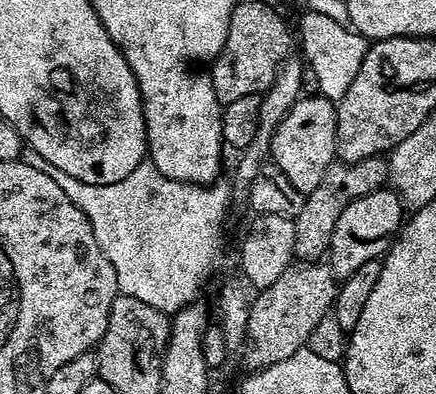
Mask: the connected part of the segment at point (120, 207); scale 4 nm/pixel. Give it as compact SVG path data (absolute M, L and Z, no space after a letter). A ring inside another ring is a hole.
M26 147L23 159L27 166L35 166L52 178L67 198L87 214L91 222L91 230L95 234L95 242L99 242L99 250L107 254L107 262L115 266L117 286L122 296L139 298L139 302L147 302L147 306L155 306L155 310L166 314L174 314L198 299L205 279L213 272L217 259L225 244L221 239L225 236L225 215L229 212L230 185L214 182L208 186L191 184L183 180L168 180L154 164L142 162L123 178L123 182L114 184L84 184L79 178L71 178L59 166L51 166L47 158L43 158L35 149Z

